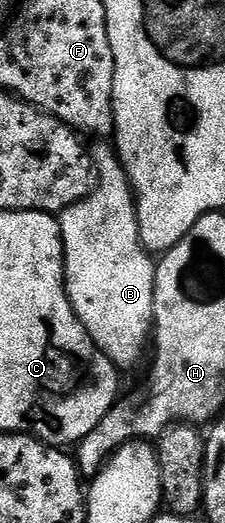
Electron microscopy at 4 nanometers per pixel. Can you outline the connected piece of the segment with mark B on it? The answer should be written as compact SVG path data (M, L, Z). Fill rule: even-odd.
M99 143L96 149L93 149L93 173L97 178L97 184L92 188L90 195L73 203L70 207L58 214L61 235L63 236L63 275L67 283L67 297L74 307L76 315L81 319L85 331L93 339L93 343L104 355L111 360L117 367L123 365L135 365L143 357L143 348L148 348L149 338L153 333L153 322L155 319L155 266L152 254L144 249L139 242L139 216L135 213L135 194L131 188L131 180L127 178L126 171L123 170L123 164L119 162L119 154L107 143Z

